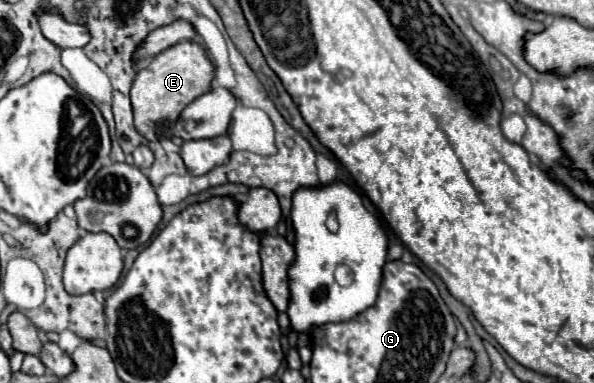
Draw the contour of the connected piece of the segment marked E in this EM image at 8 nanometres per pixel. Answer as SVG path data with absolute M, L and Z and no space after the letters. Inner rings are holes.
M185 40L179 42L165 52L157 54L145 68L137 72L137 78L131 88L133 116L135 128L147 140L165 140L171 138L171 132L187 104L197 100L199 96L213 90L215 66L211 64L205 48L199 42Z

